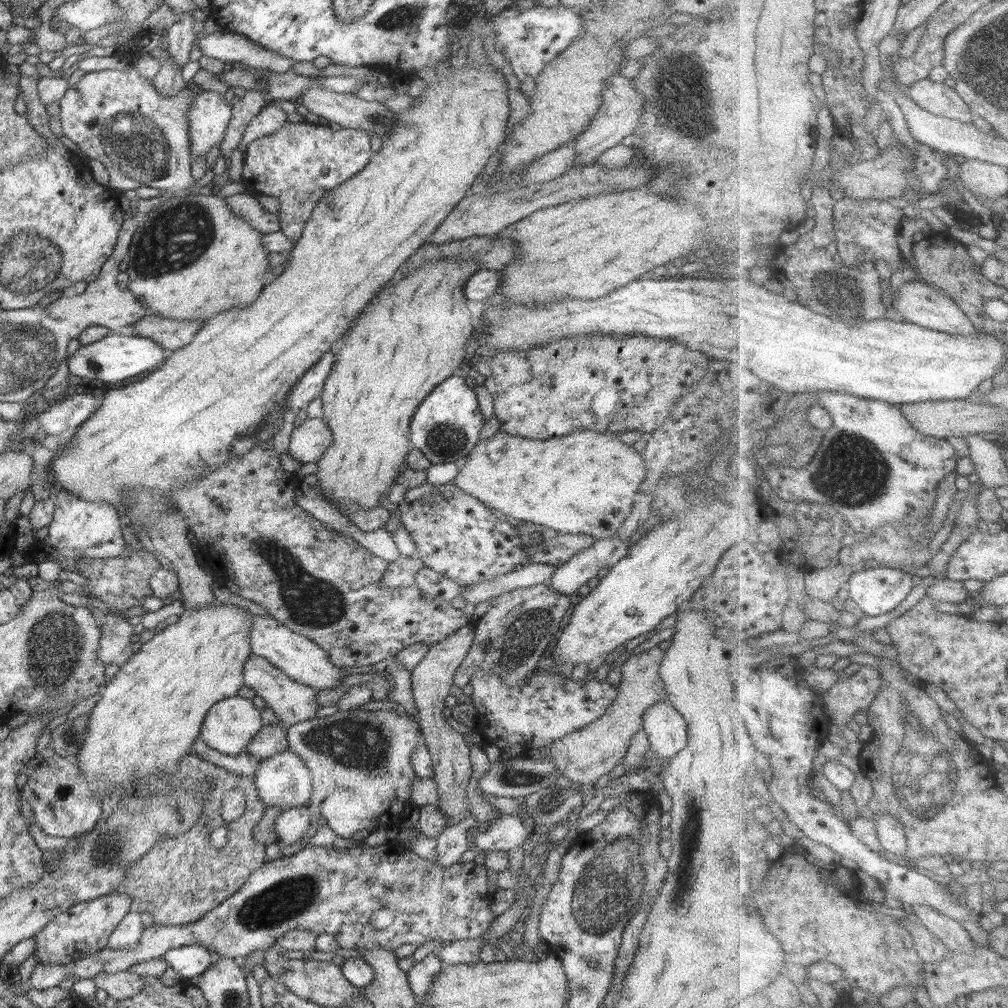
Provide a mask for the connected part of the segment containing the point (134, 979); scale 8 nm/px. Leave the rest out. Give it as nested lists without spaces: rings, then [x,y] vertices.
[[[129,970],[108,974],[100,972],[91,978],[97,989],[106,991],[114,1000],[124,1000],[143,991],[144,981],[140,974],[134,974]]]

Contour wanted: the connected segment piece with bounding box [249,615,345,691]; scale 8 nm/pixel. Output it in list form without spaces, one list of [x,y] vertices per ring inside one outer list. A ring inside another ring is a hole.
[[[252,615],[249,639],[252,653],[267,658],[276,668],[280,668],[283,673],[286,673],[296,682],[311,686],[316,691],[333,689],[342,685],[340,681],[345,677],[342,673],[342,667],[329,661],[328,652],[322,650],[308,637],[292,632],[273,616]]]

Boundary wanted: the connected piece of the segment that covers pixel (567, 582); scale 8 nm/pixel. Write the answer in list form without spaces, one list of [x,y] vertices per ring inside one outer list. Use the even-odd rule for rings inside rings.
[[[617,534],[606,539],[595,539],[593,546],[575,554],[568,562],[560,565],[547,584],[556,593],[568,597],[596,577],[598,570],[612,568],[623,556],[626,556],[631,541],[620,541]]]

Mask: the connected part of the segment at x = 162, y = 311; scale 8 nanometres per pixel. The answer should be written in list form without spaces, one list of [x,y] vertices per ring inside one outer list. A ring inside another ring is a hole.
[[[197,193],[164,201],[145,214],[144,222],[137,225],[136,232],[132,237],[125,260],[128,265],[127,273],[129,274],[128,289],[135,296],[136,300],[142,303],[142,305],[148,306],[152,315],[176,321],[198,320],[204,322],[225,311],[230,311],[240,306],[252,305],[258,299],[264,285],[271,281],[271,275],[268,272],[270,270],[267,257],[269,252],[262,246],[262,235],[261,232],[252,228],[247,222],[232,214],[225,203],[225,198],[218,197],[217,195],[201,195]]]

